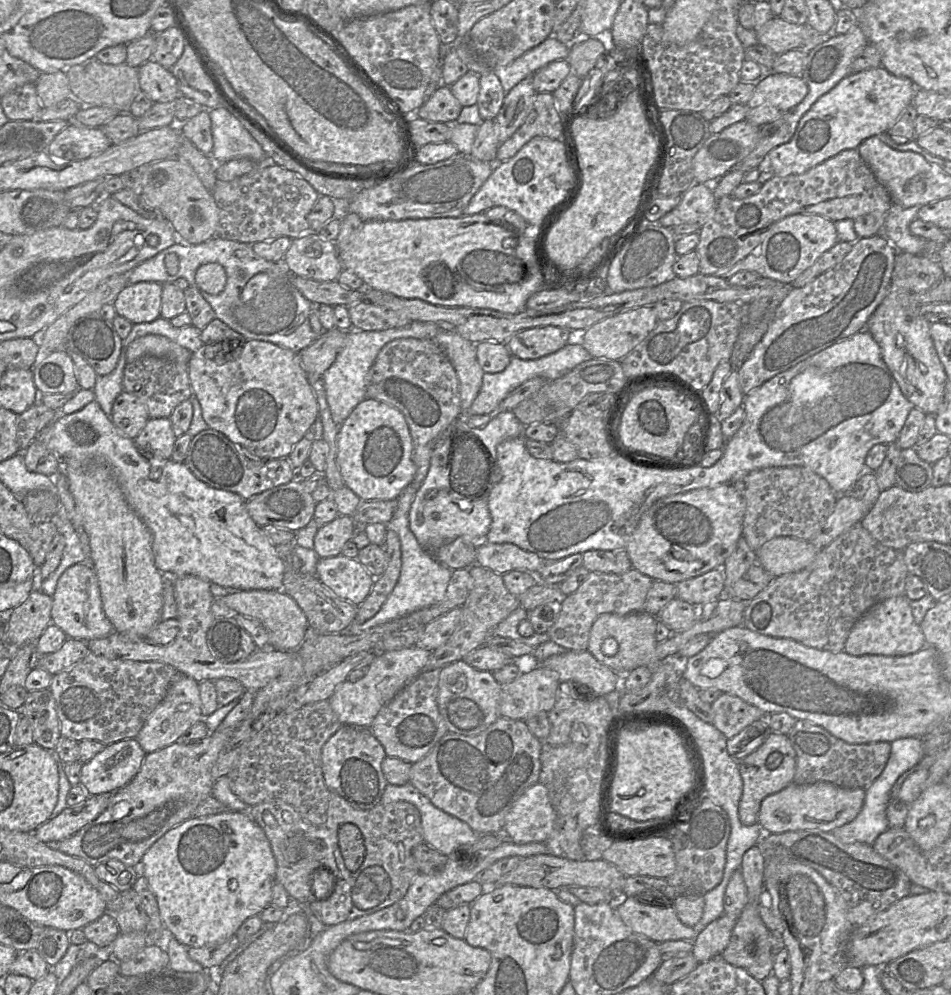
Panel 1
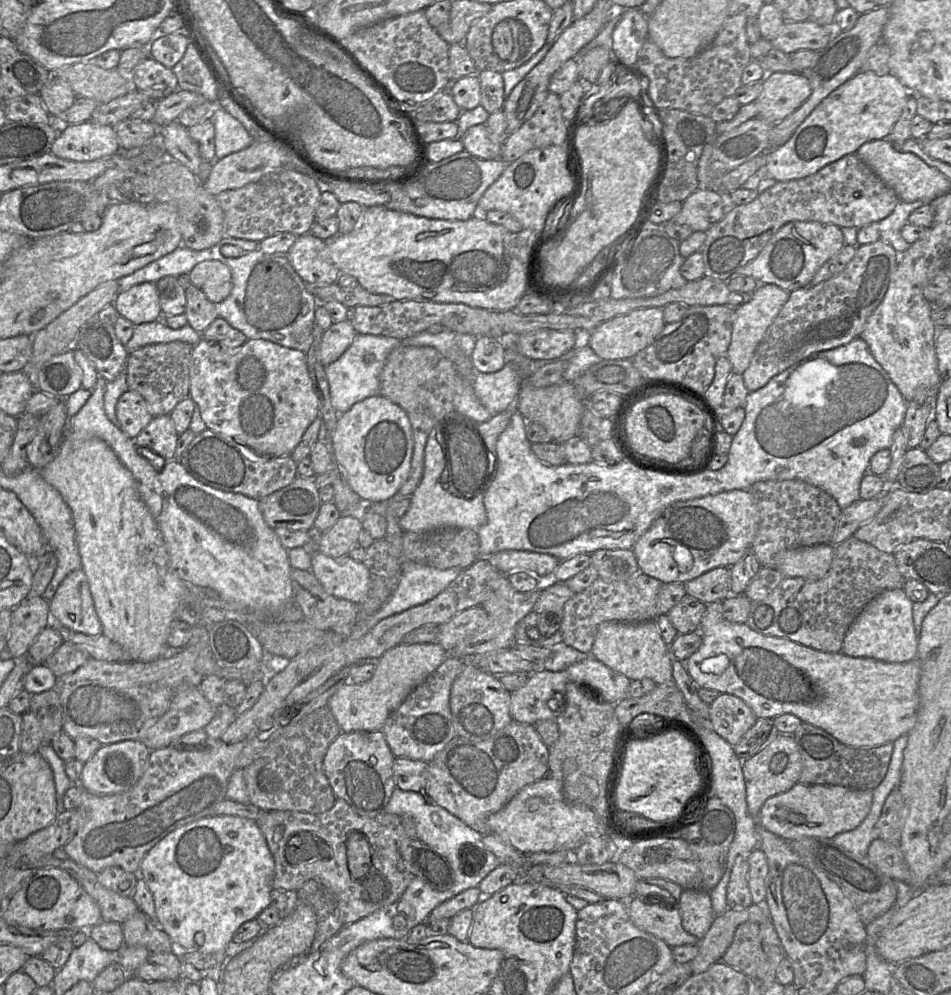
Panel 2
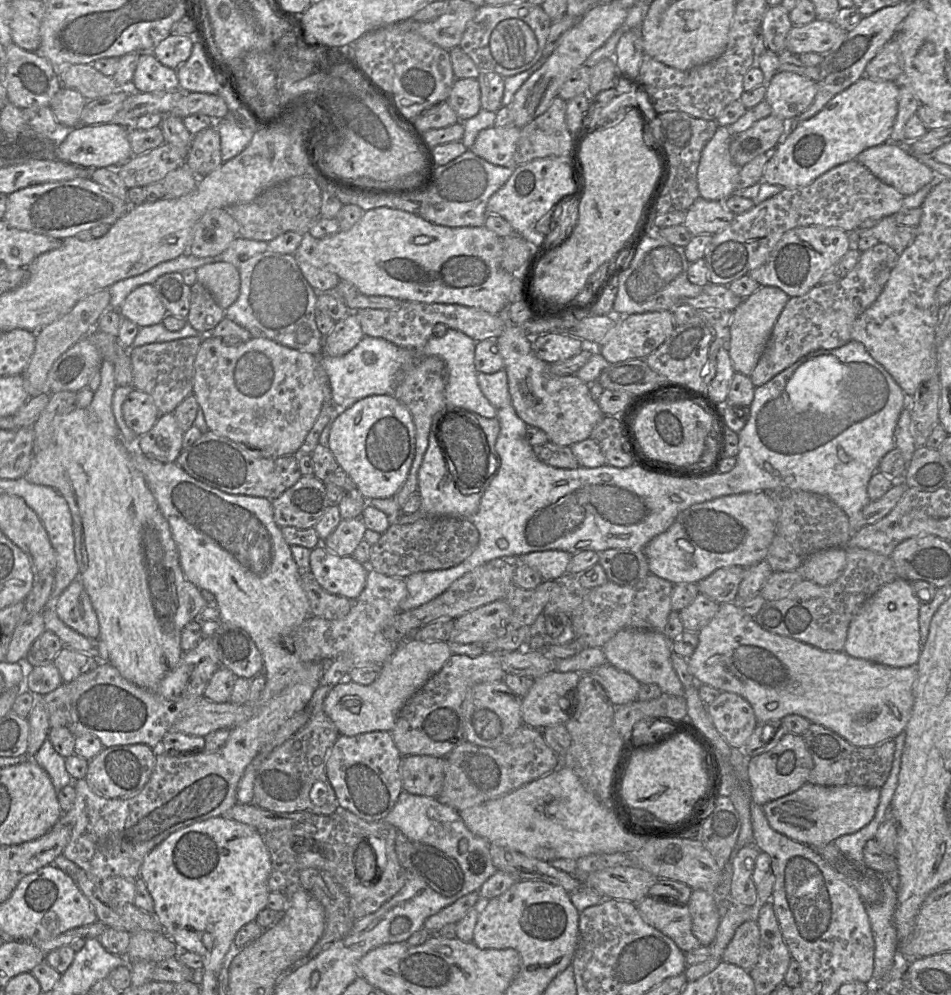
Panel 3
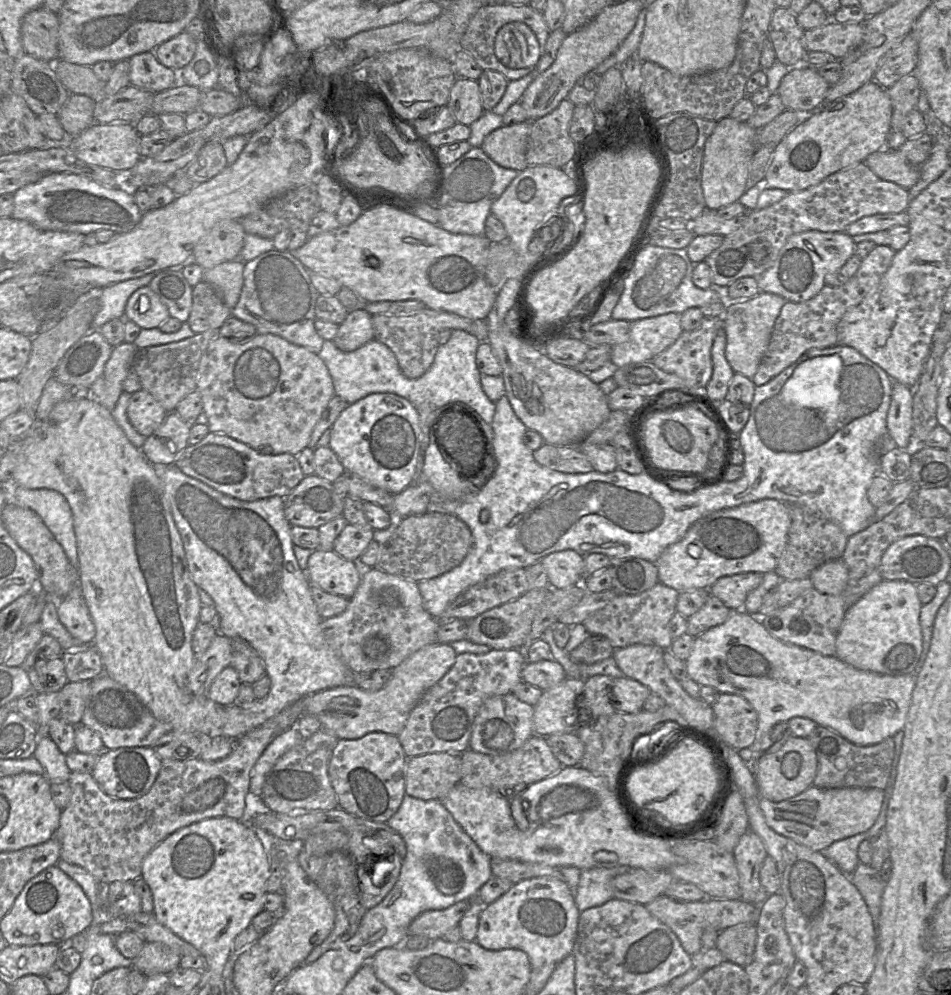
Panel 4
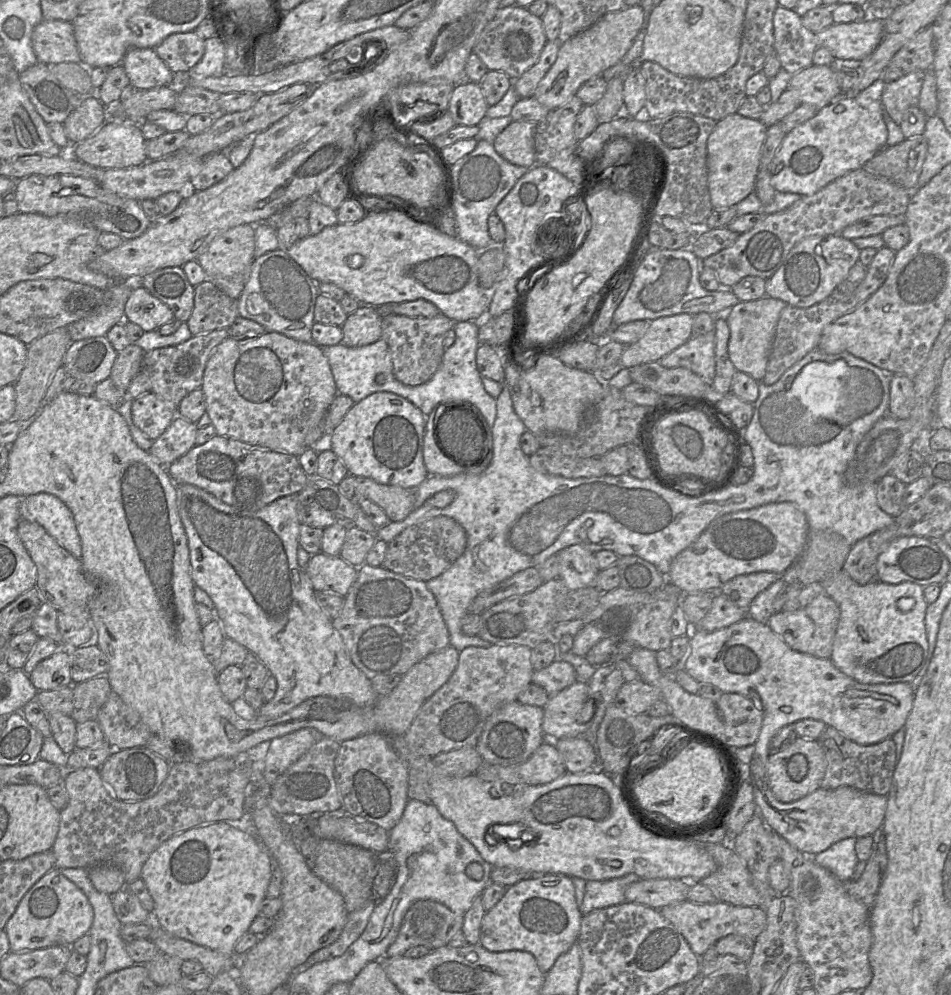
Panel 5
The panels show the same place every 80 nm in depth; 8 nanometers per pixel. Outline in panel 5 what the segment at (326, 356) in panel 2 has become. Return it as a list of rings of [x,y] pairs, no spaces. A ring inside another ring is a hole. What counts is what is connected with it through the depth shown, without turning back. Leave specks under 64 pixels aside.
[[[361,305],[347,315],[341,328],[341,344],[347,347],[367,346],[381,339],[382,316],[376,307]]]

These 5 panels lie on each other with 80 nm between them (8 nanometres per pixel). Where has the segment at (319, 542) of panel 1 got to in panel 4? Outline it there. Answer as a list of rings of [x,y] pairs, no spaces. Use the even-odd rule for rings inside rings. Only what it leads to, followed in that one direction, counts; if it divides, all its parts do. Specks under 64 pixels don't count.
[[[347,523],[335,539],[333,551],[349,561],[358,561],[362,553],[373,540],[374,530],[367,526],[355,526]]]

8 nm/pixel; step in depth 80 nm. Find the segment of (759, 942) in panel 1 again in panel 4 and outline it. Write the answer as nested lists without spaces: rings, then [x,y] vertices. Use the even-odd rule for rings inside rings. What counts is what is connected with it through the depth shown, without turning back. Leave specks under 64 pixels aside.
[[[740,924],[721,931],[716,948],[726,957],[728,962],[744,968],[753,960],[756,939],[756,925]]]

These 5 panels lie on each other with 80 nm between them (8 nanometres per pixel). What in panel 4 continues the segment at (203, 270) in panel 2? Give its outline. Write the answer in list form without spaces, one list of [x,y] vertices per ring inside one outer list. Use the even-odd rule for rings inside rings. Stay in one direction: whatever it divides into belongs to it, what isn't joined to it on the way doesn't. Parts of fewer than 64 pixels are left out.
[[[228,261],[203,271],[203,281],[210,284],[220,295],[224,304],[232,309],[238,303],[243,287],[244,262]]]

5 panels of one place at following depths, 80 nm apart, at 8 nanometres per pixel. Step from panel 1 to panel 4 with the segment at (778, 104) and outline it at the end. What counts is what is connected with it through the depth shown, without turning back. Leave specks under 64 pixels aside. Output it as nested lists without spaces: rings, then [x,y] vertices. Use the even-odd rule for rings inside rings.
[[[808,62],[790,68],[782,78],[777,94],[786,110],[814,111],[821,107],[831,85],[811,66]]]

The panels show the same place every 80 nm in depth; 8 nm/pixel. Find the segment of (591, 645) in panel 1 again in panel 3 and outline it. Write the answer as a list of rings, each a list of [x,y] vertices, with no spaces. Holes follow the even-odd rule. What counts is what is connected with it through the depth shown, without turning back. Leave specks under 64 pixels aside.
[[[635,629],[620,630],[603,645],[602,650],[608,664],[630,674],[641,684],[656,684],[662,693],[685,698],[685,688],[672,666],[671,641],[663,633]]]

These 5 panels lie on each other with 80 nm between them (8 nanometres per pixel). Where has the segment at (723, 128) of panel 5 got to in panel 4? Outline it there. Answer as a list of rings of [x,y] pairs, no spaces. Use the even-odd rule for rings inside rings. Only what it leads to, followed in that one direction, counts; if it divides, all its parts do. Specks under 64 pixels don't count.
[[[725,117],[708,137],[702,161],[702,190],[707,208],[718,210],[734,203],[747,190],[749,165],[757,151],[757,130],[744,121]]]

